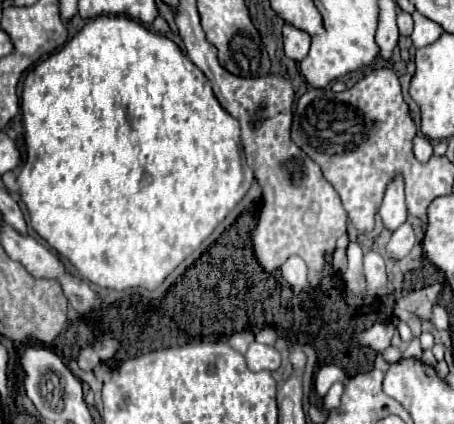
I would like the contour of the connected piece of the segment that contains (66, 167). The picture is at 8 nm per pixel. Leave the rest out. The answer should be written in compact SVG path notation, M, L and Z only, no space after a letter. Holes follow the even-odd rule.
M96 16L88 20L86 26L58 52L50 54L46 60L28 70L22 86L20 108L24 122L26 162L18 174L18 184L22 202L26 204L30 216L30 224L58 254L72 262L82 278L102 288L158 288L166 280L166 276L172 274L174 268L184 262L234 210L234 206L240 202L240 198L244 198L255 179L253 172L245 169L246 159L240 146L240 124L220 106L208 78L204 78L204 72L196 68L192 60L170 38L150 32L144 24L126 16ZM66 96L72 96L72 140L66 140Z

